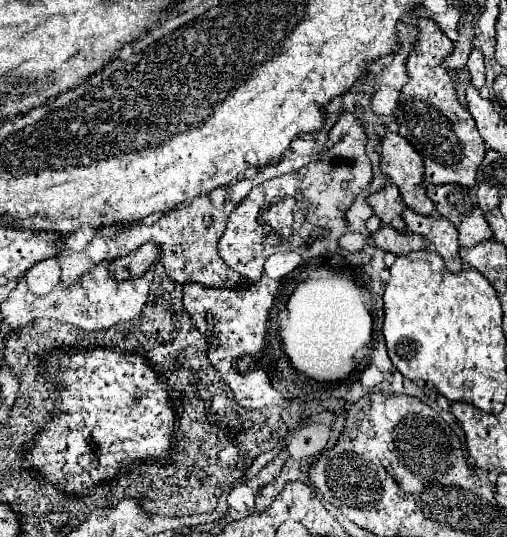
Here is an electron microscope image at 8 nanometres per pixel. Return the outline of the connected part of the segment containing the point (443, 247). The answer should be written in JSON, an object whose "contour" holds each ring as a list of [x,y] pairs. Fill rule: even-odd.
{"contour":[[[410,209],[404,211],[402,219],[410,233],[418,233],[432,243],[434,251],[444,259],[450,273],[462,271],[462,261],[458,255],[458,231],[448,219],[440,215],[418,215]]]}

